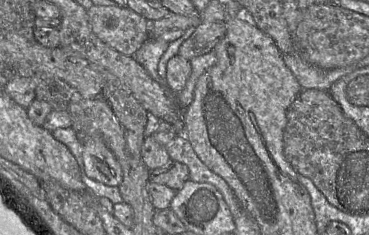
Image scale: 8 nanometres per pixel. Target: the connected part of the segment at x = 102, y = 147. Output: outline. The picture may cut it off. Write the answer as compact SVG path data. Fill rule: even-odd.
M91 138L83 143L82 158L88 177L109 186L119 187L123 179L122 168L102 139Z

